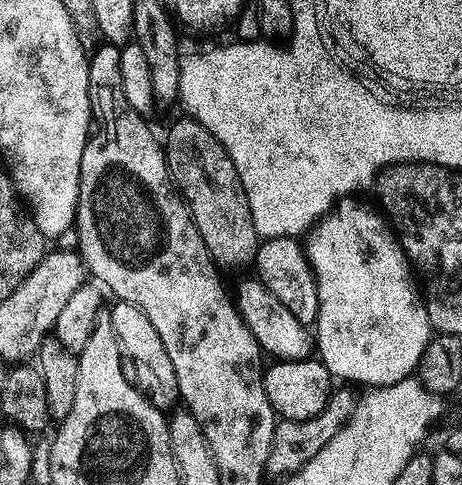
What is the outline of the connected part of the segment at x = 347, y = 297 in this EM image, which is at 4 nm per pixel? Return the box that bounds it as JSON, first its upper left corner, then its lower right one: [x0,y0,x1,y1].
[306,200,434,387]

